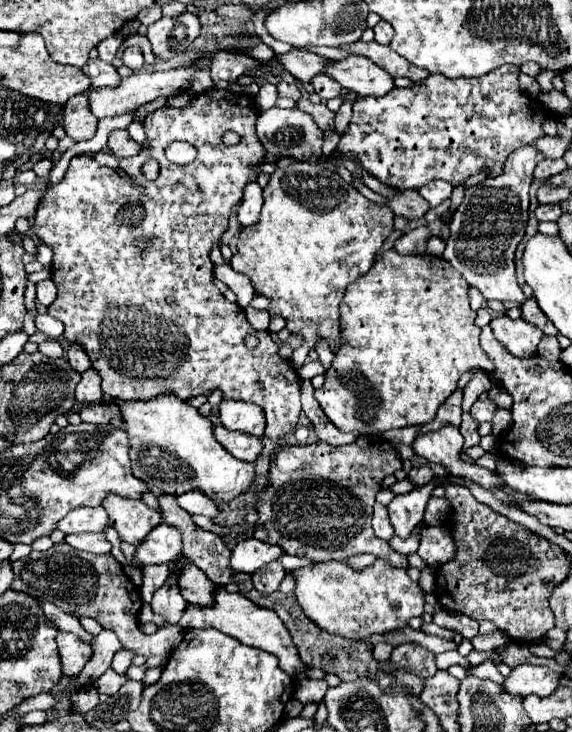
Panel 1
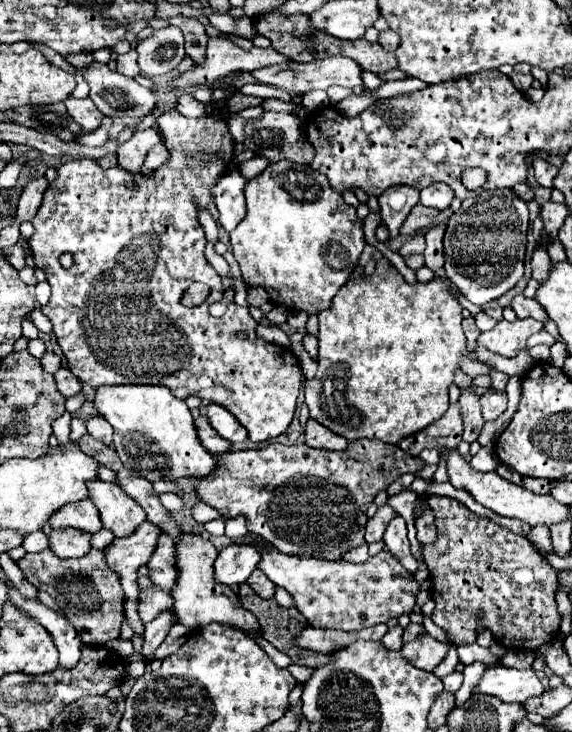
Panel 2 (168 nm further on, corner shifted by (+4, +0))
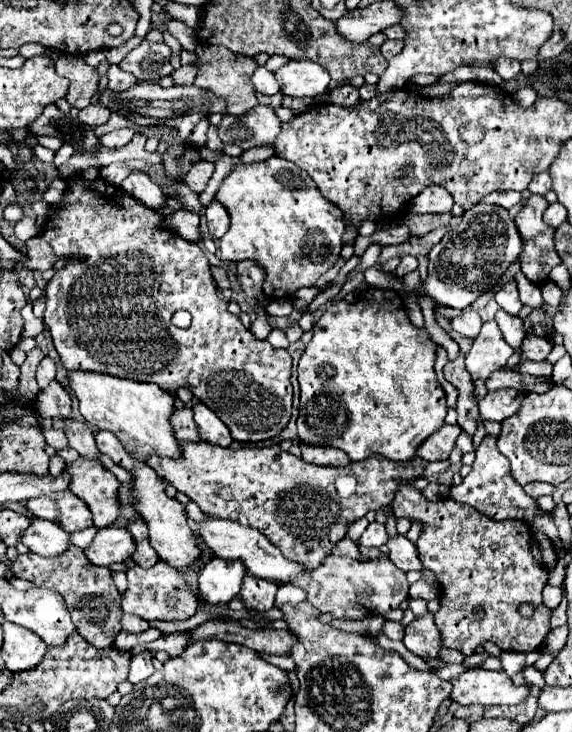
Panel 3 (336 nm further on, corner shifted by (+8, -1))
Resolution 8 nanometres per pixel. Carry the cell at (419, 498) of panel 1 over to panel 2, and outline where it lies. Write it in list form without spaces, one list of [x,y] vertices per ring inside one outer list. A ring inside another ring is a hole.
[[[399,514],[389,522],[389,526],[385,530],[385,536],[383,536],[383,542],[387,544],[391,554],[395,554],[395,558],[399,558],[399,562],[411,574],[417,570],[417,562],[415,562],[415,558],[411,556],[411,550],[409,550],[407,524],[405,524],[405,520]]]

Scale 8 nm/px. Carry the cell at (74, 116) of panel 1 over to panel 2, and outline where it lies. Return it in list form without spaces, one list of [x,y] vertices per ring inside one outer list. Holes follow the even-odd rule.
[[[69,96],[65,100],[69,118],[81,126],[81,132],[93,132],[99,128],[103,114],[99,114],[99,110],[95,110],[95,104],[91,102],[91,98],[73,98]]]

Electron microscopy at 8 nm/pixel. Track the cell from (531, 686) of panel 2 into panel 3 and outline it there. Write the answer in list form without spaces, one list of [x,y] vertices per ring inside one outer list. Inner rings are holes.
[[[469,669],[451,679],[451,685],[451,699],[459,705],[517,705],[529,695],[529,689],[513,685],[505,671]]]

